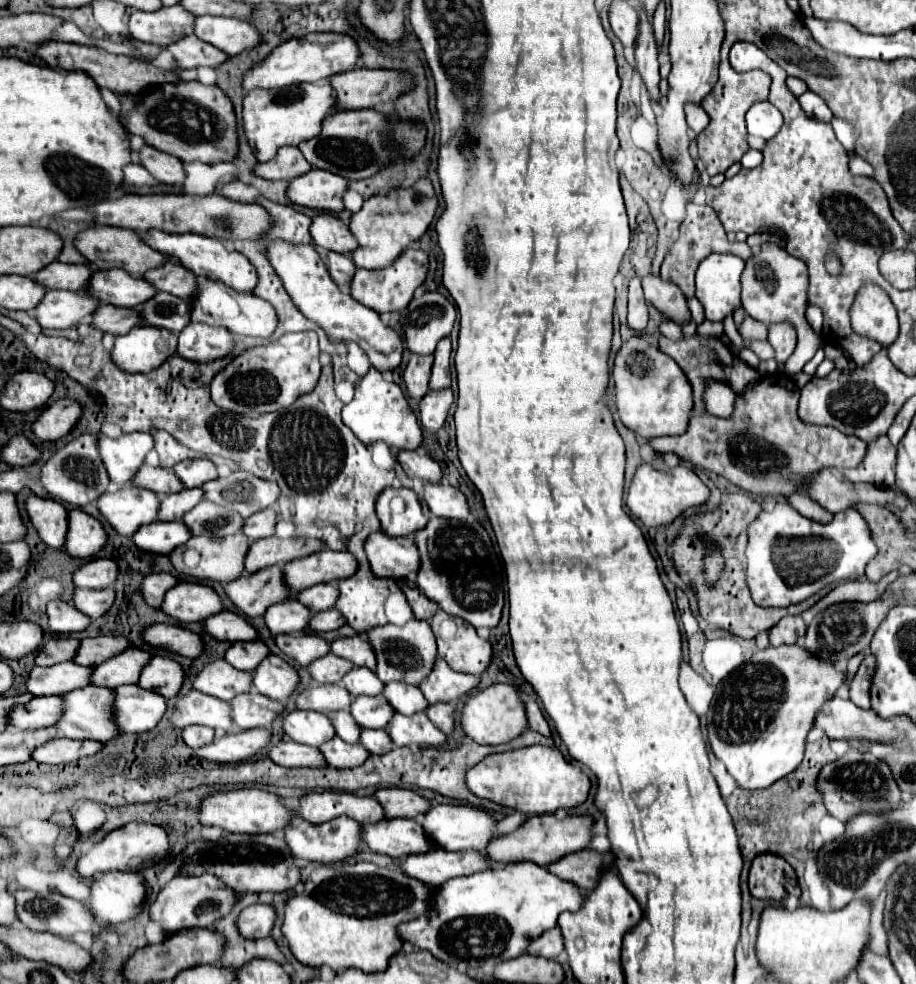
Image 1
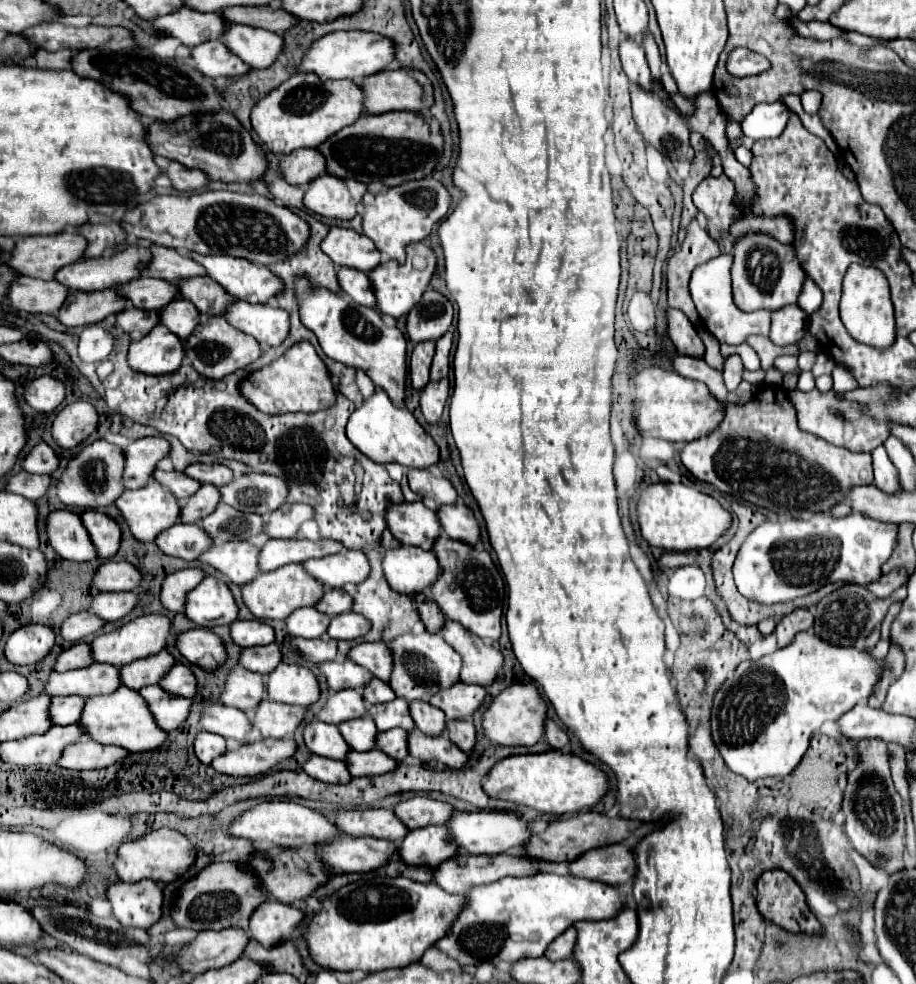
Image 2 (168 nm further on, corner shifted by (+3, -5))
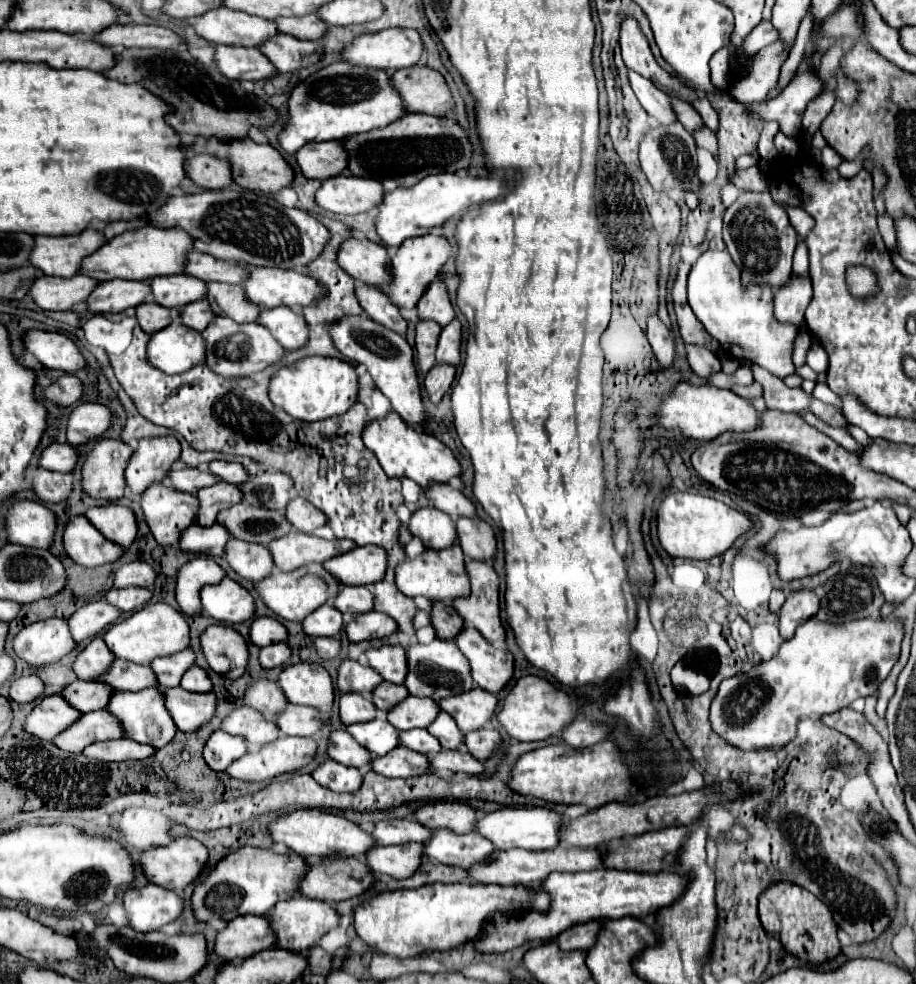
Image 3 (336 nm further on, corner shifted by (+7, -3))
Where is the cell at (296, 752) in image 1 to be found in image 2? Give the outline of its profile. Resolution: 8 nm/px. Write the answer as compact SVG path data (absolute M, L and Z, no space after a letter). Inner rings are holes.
M312 755L300 767L310 777L314 777L314 779L318 779L322 783L350 783L350 779L352 779L350 771L346 771L346 763L344 761L336 761L336 759L326 759L326 757Z

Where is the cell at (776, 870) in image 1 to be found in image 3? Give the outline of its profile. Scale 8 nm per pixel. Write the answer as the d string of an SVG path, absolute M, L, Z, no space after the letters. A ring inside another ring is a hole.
M778 881L766 887L758 899L758 911L760 921L766 933L778 933L784 949L804 961L822 963L834 955L840 953L840 943L836 937L836 923L830 917L830 909L818 897L814 897L810 891L790 883L790 881Z

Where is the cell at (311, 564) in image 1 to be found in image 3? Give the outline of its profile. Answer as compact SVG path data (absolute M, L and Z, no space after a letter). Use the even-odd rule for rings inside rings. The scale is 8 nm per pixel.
M354 547L348 553L322 563L324 569L342 585L372 585L384 577L386 553L378 547Z

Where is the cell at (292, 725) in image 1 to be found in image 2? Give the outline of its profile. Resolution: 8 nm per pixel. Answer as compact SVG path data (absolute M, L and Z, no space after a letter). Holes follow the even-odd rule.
M312 721L304 729L304 741L314 755L328 757L328 759L346 761L346 755L352 751L352 747L346 747L346 741L342 739L338 727L322 721Z

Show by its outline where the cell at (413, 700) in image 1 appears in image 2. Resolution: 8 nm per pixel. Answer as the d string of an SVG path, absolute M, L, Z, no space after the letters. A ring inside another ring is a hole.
M412 701L410 711L416 721L416 727L426 735L442 735L446 731L446 715L442 715L438 707L422 701Z

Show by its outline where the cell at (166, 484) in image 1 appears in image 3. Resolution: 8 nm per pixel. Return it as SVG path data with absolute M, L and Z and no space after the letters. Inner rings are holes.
M180 469L180 471L170 471L168 479L172 481L174 489L178 491L186 491L186 493L196 493L200 487L210 487L214 483L218 483L218 477L214 477L212 473L208 473L206 469Z

